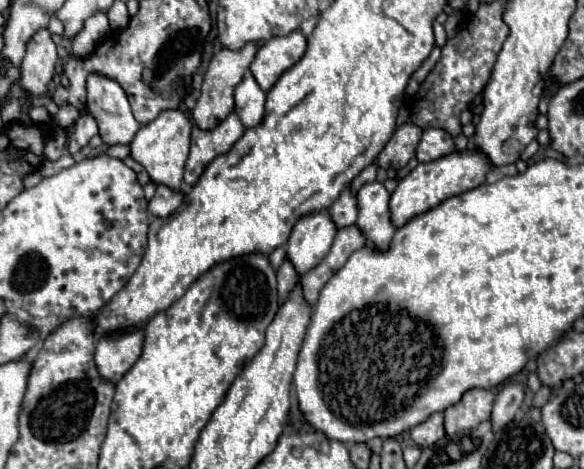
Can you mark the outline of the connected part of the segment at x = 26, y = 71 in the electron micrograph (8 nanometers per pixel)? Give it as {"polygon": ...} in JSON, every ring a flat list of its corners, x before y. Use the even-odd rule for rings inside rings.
{"polygon":[[46,27,38,29,28,41,28,49,20,65,22,67,20,85,30,95,44,95,48,83,52,81,56,59,58,55,56,45,52,41,52,33]]}

